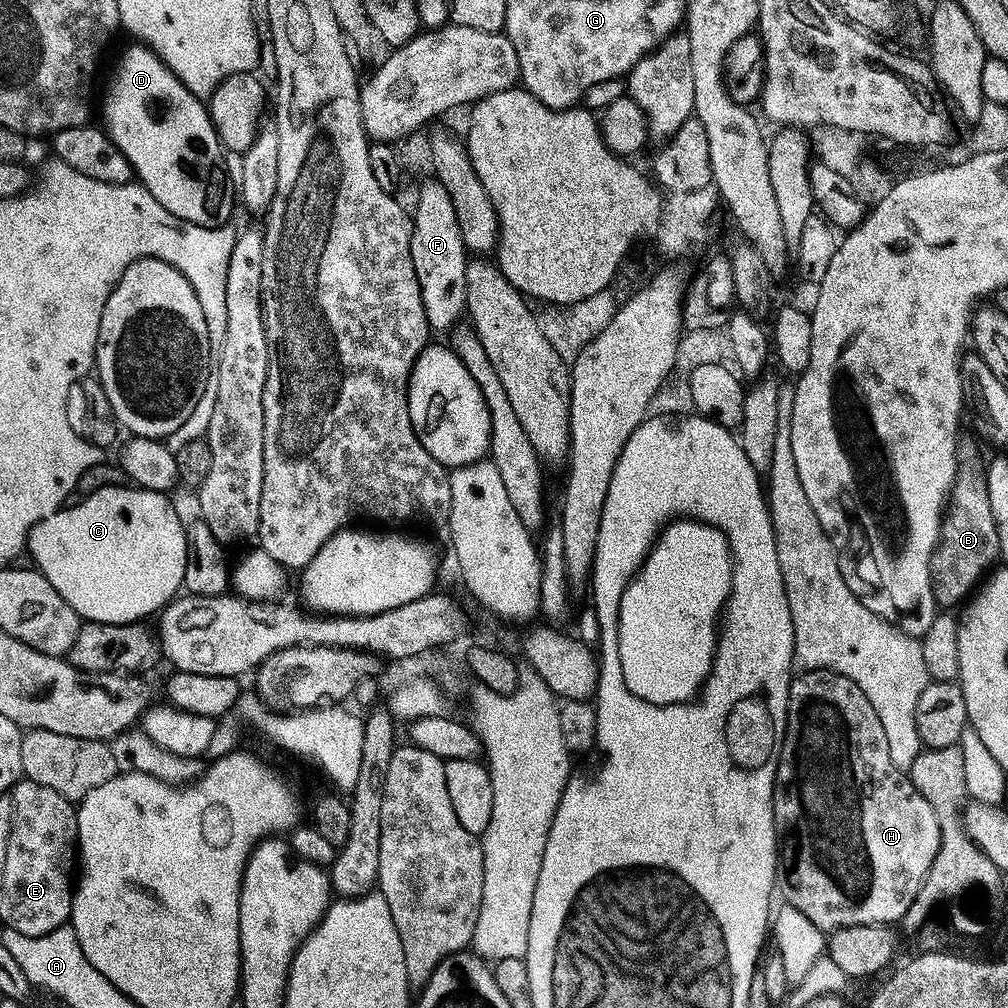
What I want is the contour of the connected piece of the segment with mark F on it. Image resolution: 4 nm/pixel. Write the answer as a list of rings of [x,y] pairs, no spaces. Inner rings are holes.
[[[429,178],[420,188],[420,201],[416,204],[416,212],[414,211],[410,254],[420,279],[420,293],[429,329],[433,333],[447,333],[455,329],[458,324],[456,319],[463,317],[466,312],[466,266],[470,253],[464,247],[454,202],[446,186],[442,186],[435,178]]]

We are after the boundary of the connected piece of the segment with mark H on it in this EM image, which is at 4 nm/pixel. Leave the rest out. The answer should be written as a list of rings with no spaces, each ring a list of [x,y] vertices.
[[[826,670],[800,672],[793,675],[788,695],[788,728],[784,731],[780,765],[776,771],[776,786],[778,795],[774,803],[778,825],[778,868],[782,873],[782,888],[784,884],[786,904],[806,914],[806,918],[810,918],[811,922],[814,922],[815,926],[825,934],[831,934],[846,926],[866,926],[867,924],[892,926],[903,921],[918,890],[922,890],[926,874],[940,849],[940,827],[930,802],[926,802],[926,798],[918,794],[911,779],[900,772],[898,766],[894,766],[894,761],[890,759],[890,742],[886,742],[886,730],[882,730],[882,718],[878,718],[878,710],[870,706],[870,698],[866,698],[866,694],[862,694],[860,687],[850,682],[850,678]]]

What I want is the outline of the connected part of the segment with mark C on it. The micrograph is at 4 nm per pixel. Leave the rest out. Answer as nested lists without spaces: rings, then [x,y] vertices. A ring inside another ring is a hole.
[[[106,486],[97,492],[87,493],[83,497],[81,504],[75,502],[69,503],[67,506],[59,508],[54,514],[50,514],[46,518],[42,518],[32,529],[28,535],[27,555],[32,555],[31,563],[43,574],[50,582],[50,586],[54,586],[54,590],[58,590],[58,594],[62,594],[62,598],[72,607],[78,615],[85,621],[93,620],[94,622],[106,622],[107,624],[134,624],[143,621],[144,616],[159,613],[164,605],[169,603],[181,591],[184,575],[186,574],[186,562],[188,561],[188,533],[186,531],[185,521],[180,521],[180,516],[176,513],[174,505],[168,501],[169,497],[163,492],[151,492],[145,488],[129,486],[119,488],[118,486]]]

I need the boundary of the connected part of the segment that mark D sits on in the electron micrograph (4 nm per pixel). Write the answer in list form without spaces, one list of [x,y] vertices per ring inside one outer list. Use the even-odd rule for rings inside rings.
[[[144,44],[133,45],[121,56],[104,98],[102,124],[105,131],[114,146],[118,146],[122,155],[131,162],[138,180],[144,183],[141,184],[143,191],[166,206],[170,214],[180,220],[189,220],[191,224],[201,224],[204,228],[227,225],[236,204],[238,208],[238,192],[233,177],[232,180],[228,177],[228,168],[224,165],[226,149],[216,133],[207,105],[193,95],[151,48]]]

